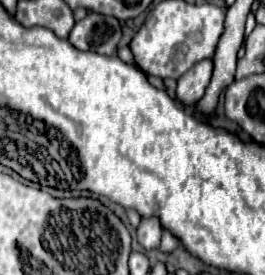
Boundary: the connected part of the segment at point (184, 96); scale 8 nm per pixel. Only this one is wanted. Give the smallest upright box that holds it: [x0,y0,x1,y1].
[176,58,214,106]

